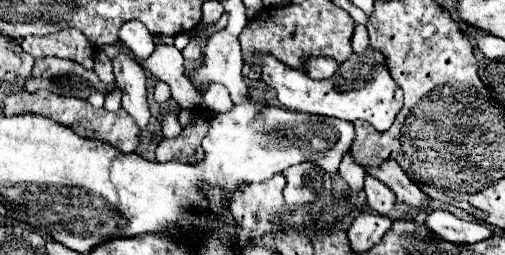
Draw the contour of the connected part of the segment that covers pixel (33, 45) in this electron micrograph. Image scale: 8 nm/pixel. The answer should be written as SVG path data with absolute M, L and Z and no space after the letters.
M64 28L54 32L54 36L26 36L22 40L22 48L34 58L58 56L74 60L88 70L94 68L94 46L76 28Z

